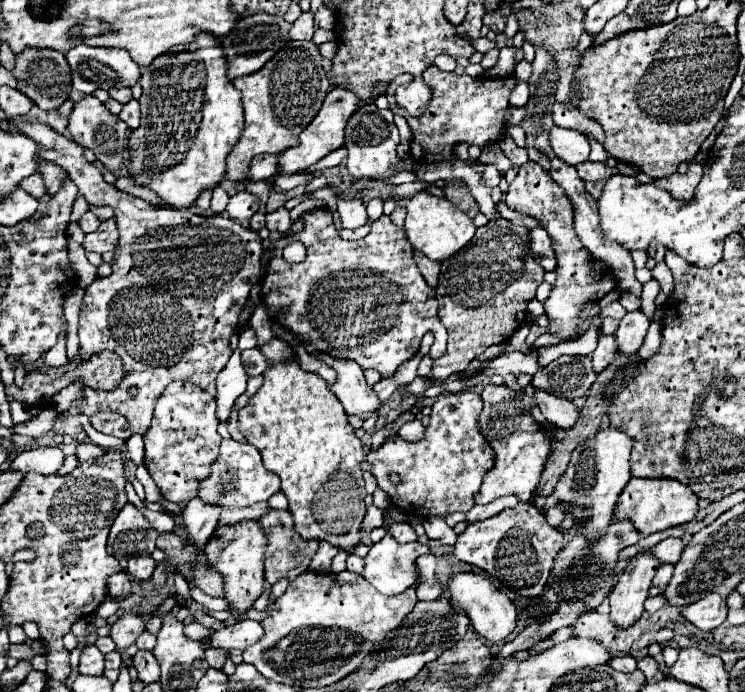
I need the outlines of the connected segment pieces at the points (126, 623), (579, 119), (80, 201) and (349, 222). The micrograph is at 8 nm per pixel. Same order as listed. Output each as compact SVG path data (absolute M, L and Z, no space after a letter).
M130 611L130 613L124 613L118 617L118 621L112 625L112 641L116 643L116 647L122 647L122 649L128 649L130 645L136 643L136 639L140 637L140 633L144 631L144 619Z
M554 103L554 107L552 107L552 119L560 127L588 133L588 137L594 137L600 143L604 141L604 133L600 131L600 125L584 119L584 115L580 115L580 111L576 111L576 107L572 107L570 103Z
M78 196L74 202L69 223L78 222L82 215L88 211L89 203L82 196Z
M340 201L338 213L342 215L342 223L346 229L356 229L356 227L362 227L368 223L366 205L362 201L354 201L350 205L346 205L346 201Z

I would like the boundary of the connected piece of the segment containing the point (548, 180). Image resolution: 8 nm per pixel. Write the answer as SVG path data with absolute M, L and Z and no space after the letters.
M528 161L526 165L520 167L518 177L510 183L508 193L504 195L504 203L514 211L520 211L524 215L534 217L540 223L540 227L548 231L548 235L552 239L554 253L556 253L556 261L558 261L556 283L552 285L552 293L544 303L546 317L550 319L548 333L556 335L558 341L576 339L580 335L580 329L584 323L580 319L580 311L584 309L584 305L596 303L602 297L606 297L610 291L616 289L612 269L608 265L596 261L590 255L590 251L582 245L582 241L578 239L578 235L574 231L572 201L568 199L566 191L560 189L560 185L554 183L552 177L538 163Z

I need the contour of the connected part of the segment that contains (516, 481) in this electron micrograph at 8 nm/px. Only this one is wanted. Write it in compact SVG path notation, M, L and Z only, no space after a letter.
M486 385L482 391L484 411L480 415L480 425L484 425L488 431L492 429L492 433L494 431L500 433L506 431L506 427L510 427L510 435L486 435L486 439L490 441L496 453L496 465L484 477L482 487L474 497L474 501L480 505L488 505L496 497L504 497L504 495L516 495L518 501L532 499L532 493L540 481L540 473L552 449L546 433L538 429L536 421L530 415L530 405L534 403L532 395L534 395L532 389L526 389L524 393L516 393L504 385Z

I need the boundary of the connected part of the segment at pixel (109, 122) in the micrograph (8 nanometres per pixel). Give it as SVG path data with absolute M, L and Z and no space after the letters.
M88 95L82 101L78 101L70 113L70 125L68 125L70 137L80 143L82 147L94 151L96 159L104 163L106 169L110 171L120 171L126 165L128 157L128 125L120 121L116 115L112 115L104 103L100 103L96 97Z

